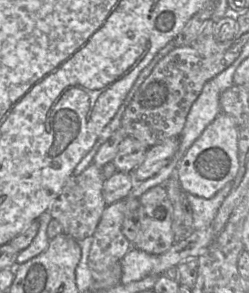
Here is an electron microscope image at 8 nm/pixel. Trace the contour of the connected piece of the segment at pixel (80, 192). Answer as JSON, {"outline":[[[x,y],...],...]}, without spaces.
{"outline":[[[94,163],[79,175],[71,176],[66,181],[60,194],[46,211],[61,224],[62,233],[78,242],[92,237],[106,208],[103,198],[104,182],[103,167],[98,167]]]}

